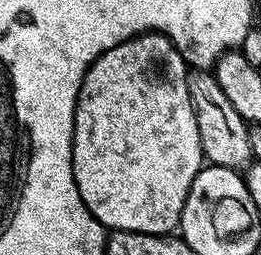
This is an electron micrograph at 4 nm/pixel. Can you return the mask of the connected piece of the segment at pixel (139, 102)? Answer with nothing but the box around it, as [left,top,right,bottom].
[70,31,204,235]

